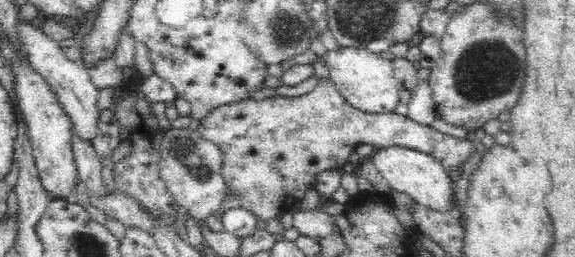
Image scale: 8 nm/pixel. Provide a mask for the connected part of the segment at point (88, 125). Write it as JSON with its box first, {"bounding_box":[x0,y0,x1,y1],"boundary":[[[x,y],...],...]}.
{"bounding_box":[17,21,100,145],"boundary":[[[19,21],[17,31],[21,45],[26,50],[27,61],[43,78],[48,87],[55,93],[62,109],[68,114],[72,122],[72,130],[84,140],[86,144],[93,145],[94,138],[98,133],[100,111],[97,108],[99,89],[92,84],[87,66],[79,62],[70,61],[66,56],[66,50],[48,38],[41,29],[36,29],[29,23]]]}

